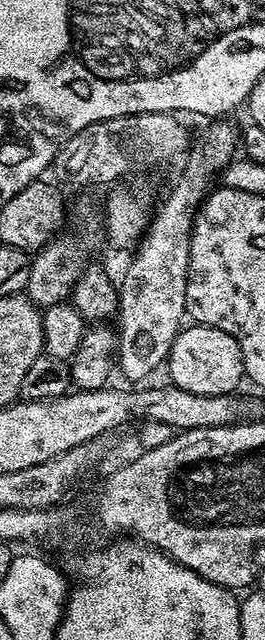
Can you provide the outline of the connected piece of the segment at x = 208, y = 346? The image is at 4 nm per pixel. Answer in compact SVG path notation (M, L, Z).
M188 325L177 335L166 360L171 386L181 387L195 395L231 395L240 382L245 382L244 358L238 341L222 329Z

